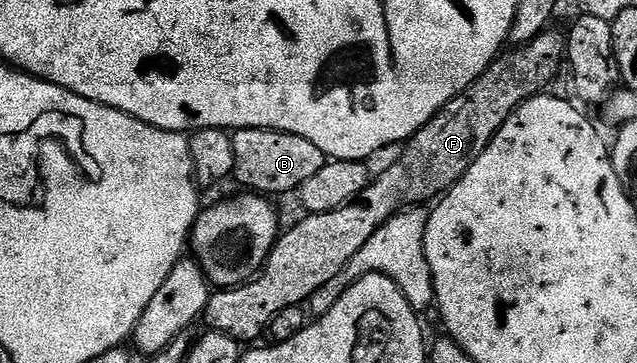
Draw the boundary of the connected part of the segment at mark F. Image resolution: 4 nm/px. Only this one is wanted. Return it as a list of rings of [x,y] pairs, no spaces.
[[[548,27],[528,45],[510,51],[496,57],[468,89],[458,93],[406,142],[405,149],[409,152],[427,153],[427,173],[419,165],[391,165],[356,200],[340,209],[304,216],[304,221],[297,222],[288,233],[280,232],[258,276],[233,289],[212,292],[203,311],[202,324],[207,324],[208,330],[228,333],[240,343],[258,342],[255,340],[268,332],[273,318],[289,307],[307,303],[395,213],[407,206],[422,206],[427,203],[423,201],[438,198],[454,187],[515,108],[531,97],[540,96],[546,90],[543,88],[558,75],[559,68],[564,68],[567,39],[562,32]]]

